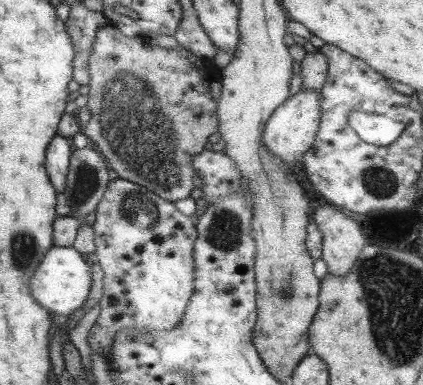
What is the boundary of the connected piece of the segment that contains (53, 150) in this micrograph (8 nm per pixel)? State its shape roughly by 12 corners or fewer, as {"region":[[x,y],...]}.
{"region":[[57,134],[47,147],[47,175],[57,193],[65,188],[71,141]]}

